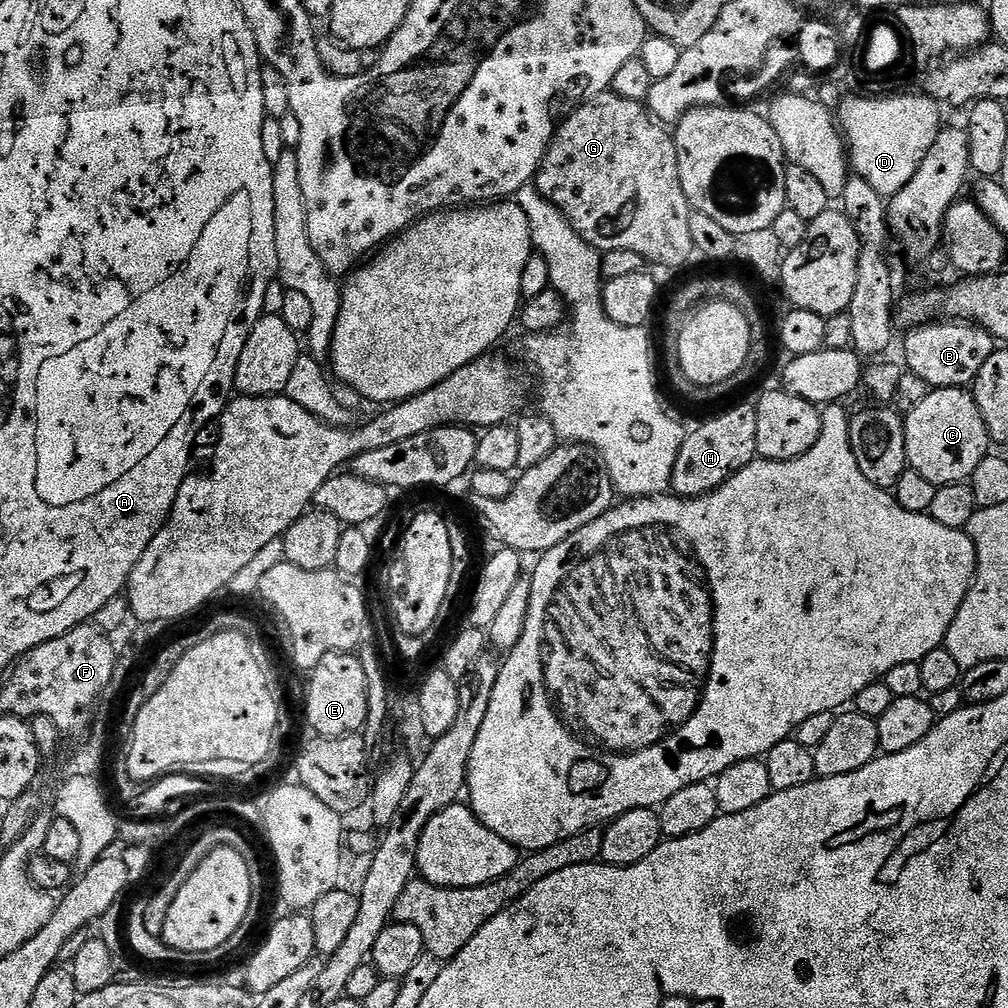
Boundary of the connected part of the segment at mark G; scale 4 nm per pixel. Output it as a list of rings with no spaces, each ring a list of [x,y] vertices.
[[[611,90],[603,94],[593,95],[591,99],[589,104],[582,105],[561,128],[559,125],[555,129],[552,142],[548,145],[548,152],[540,164],[540,171],[536,173],[534,181],[536,189],[568,219],[570,226],[574,226],[574,230],[587,244],[600,249],[601,253],[610,250],[634,250],[634,254],[642,254],[645,261],[651,265],[654,263],[661,264],[664,268],[682,267],[691,256],[694,256],[692,239],[690,238],[690,218],[694,209],[688,203],[686,194],[682,190],[682,178],[678,174],[678,154],[676,153],[676,141],[673,133],[661,124],[644,104],[630,102],[630,98],[622,98]]]

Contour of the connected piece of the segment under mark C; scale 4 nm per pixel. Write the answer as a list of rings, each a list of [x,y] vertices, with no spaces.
[[[937,388],[925,393],[925,396],[904,416],[908,468],[922,474],[922,478],[930,478],[930,482],[937,486],[971,481],[974,470],[978,470],[978,462],[990,455],[986,422],[978,410],[978,402],[968,388]]]

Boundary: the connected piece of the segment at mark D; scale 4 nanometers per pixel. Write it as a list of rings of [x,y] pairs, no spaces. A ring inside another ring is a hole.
[[[884,94],[879,98],[867,95],[856,96],[853,100],[845,99],[839,105],[840,124],[844,127],[844,136],[848,139],[848,152],[852,155],[855,175],[861,176],[885,198],[898,194],[914,178],[918,166],[928,157],[930,146],[934,146],[934,138],[938,138],[942,121],[940,121],[941,105],[927,94],[920,96],[900,96],[904,94]]]

